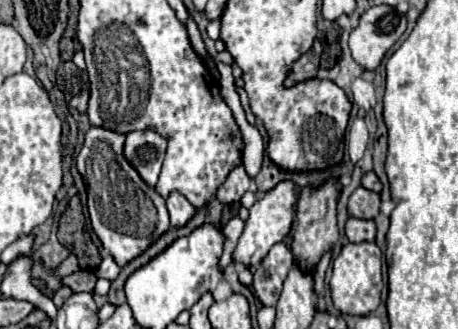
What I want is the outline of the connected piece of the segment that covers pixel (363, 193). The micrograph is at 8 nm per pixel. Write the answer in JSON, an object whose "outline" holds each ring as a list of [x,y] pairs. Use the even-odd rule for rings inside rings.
{"outline":[[[364,186],[356,188],[348,202],[348,212],[354,218],[376,218],[380,212],[380,196],[372,190],[366,190]]]}

